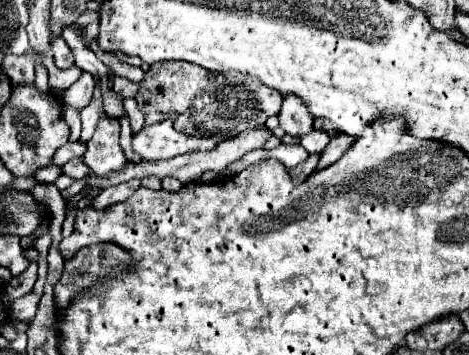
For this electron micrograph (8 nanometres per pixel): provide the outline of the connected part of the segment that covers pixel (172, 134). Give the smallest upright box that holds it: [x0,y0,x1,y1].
[132,120,216,160]

